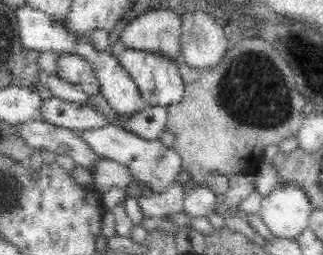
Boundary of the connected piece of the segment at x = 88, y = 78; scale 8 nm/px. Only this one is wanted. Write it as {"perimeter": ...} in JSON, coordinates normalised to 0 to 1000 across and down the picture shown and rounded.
{"perimeter":[[[248,216],[173,220],[167,294],[217,333],[245,337],[269,373],[297,376],[307,369],[307,329],[291,302],[282,251]]]}

